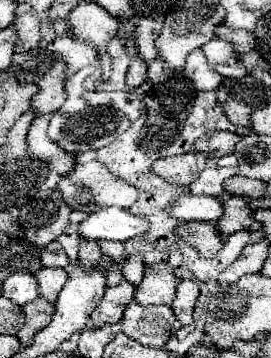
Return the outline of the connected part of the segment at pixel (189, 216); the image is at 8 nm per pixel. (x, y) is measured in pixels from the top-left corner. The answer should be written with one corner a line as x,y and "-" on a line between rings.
182,196
168,212
182,222
216,222
222,216
222,202
214,196

